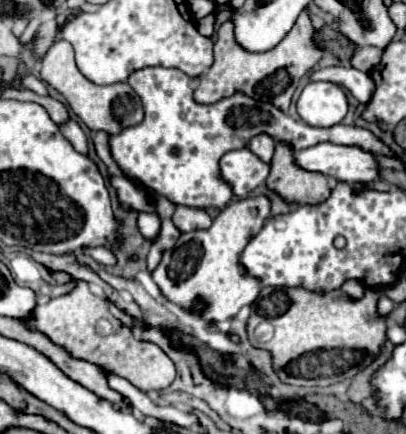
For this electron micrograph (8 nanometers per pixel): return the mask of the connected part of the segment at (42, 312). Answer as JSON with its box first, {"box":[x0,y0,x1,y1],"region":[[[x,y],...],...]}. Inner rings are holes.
{"box":[28,281,176,391],"region":[[[80,281],[72,293],[36,307],[34,317],[28,321],[28,325],[48,335],[56,345],[62,345],[72,357],[106,367],[112,373],[126,377],[140,391],[162,391],[176,377],[172,359],[158,345],[134,339],[130,327],[110,313],[106,299],[94,295],[84,281]],[[100,319],[108,319],[112,323],[112,333],[106,337],[100,337],[100,333],[96,331],[96,323]]]}

